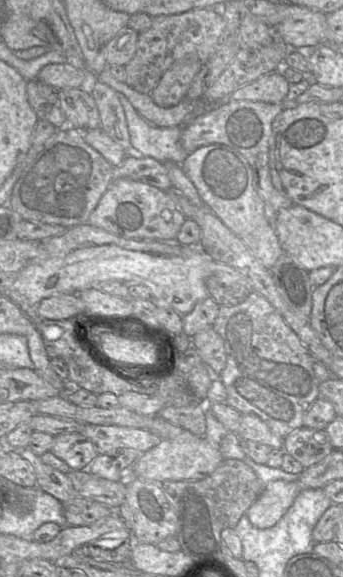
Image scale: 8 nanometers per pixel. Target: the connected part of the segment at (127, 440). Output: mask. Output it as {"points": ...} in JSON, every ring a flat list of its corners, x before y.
{"points":[[85,425,80,433,93,442,99,454,120,448,144,453,158,442,158,437,148,429,117,425]]}

